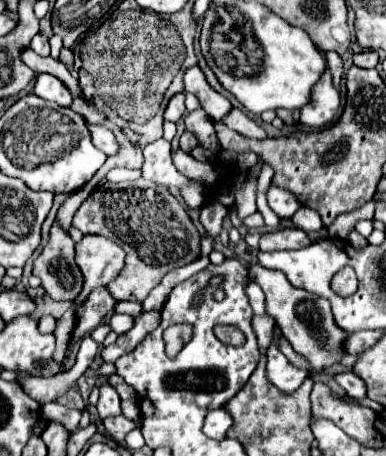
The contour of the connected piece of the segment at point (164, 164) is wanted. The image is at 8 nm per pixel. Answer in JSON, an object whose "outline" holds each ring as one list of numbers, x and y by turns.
{"outline":[[158,139,156,143,150,143,150,147,144,149,144,179,152,179,156,183,171,187,186,187,190,181,184,179,172,163,171,143]]}

